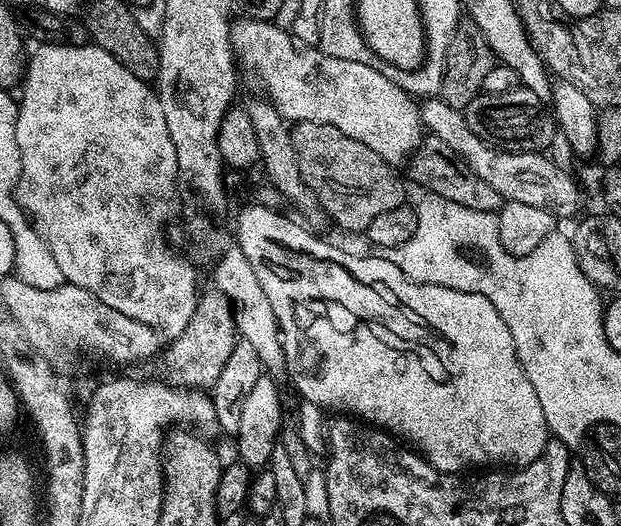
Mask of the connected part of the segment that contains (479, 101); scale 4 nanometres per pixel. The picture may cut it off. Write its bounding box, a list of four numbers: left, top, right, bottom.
[464,86,558,152]

